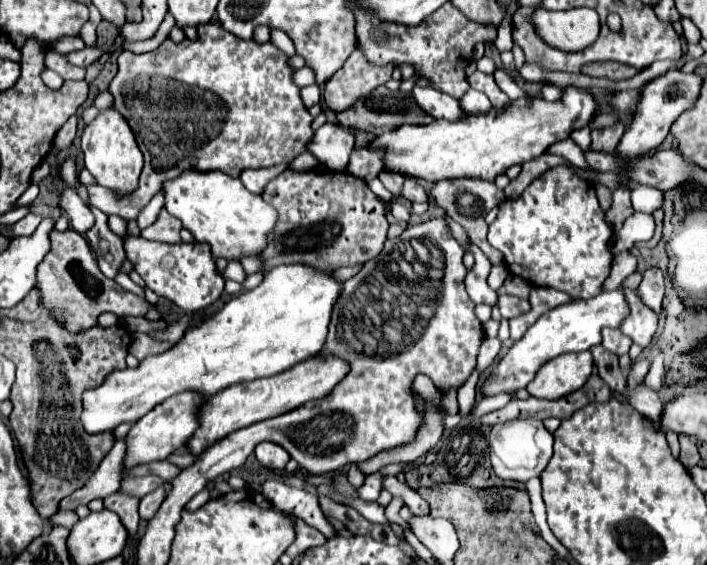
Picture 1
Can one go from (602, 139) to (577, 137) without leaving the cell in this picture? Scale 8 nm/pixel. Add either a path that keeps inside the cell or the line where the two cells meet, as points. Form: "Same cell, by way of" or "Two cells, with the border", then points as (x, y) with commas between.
Two cells, with the border (591, 151), (592, 130)

